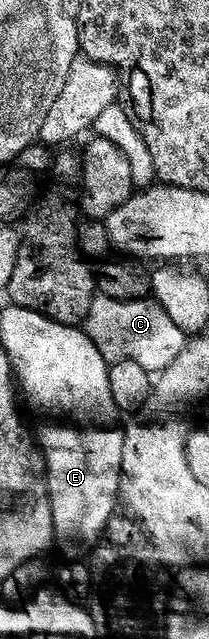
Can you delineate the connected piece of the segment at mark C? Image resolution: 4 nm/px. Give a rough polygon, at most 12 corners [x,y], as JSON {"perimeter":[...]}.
{"perimeter":[[95,295],[89,323],[152,374],[187,333],[157,300]]}

